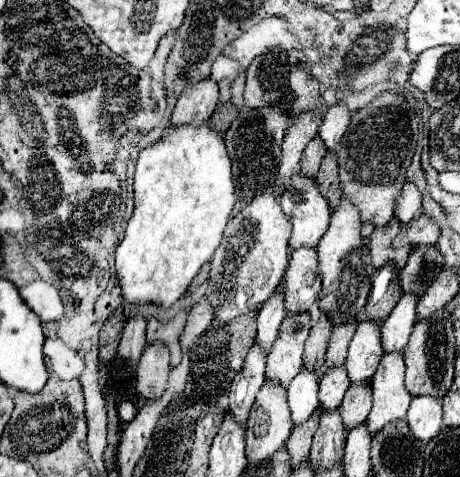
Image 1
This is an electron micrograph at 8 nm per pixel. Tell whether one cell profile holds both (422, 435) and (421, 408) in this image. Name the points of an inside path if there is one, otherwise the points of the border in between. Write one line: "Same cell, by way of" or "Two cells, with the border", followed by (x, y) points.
Same cell, by way of (423, 434)

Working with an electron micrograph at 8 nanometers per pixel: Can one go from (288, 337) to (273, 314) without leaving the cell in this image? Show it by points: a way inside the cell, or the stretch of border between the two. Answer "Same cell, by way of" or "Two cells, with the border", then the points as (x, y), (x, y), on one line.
Two cells, with the border (267, 356), (271, 353), (274, 341), (276, 341), (276, 339), (278, 338), (280, 325), (282, 325), (282, 323), (284, 322), (285, 316)

